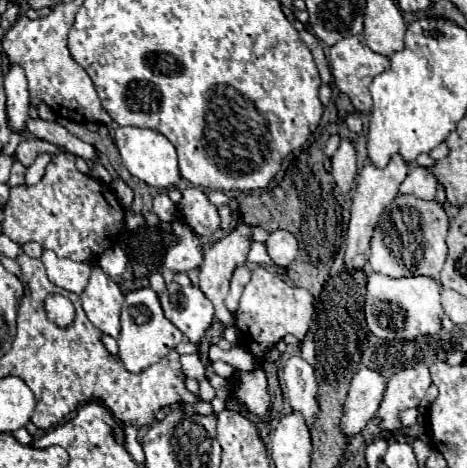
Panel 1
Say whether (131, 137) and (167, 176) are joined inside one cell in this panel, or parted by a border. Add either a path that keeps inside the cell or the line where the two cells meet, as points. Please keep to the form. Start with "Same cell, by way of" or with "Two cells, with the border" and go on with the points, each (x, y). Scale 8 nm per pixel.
Same cell, by way of (145, 160)

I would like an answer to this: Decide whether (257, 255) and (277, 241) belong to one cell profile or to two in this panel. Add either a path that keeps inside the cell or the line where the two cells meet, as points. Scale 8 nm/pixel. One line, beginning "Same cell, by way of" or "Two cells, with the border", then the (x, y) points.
Two cells, with the border (265, 244), (266, 250), (268, 251), (270, 258), (274, 261), (274, 264), (285, 269)

